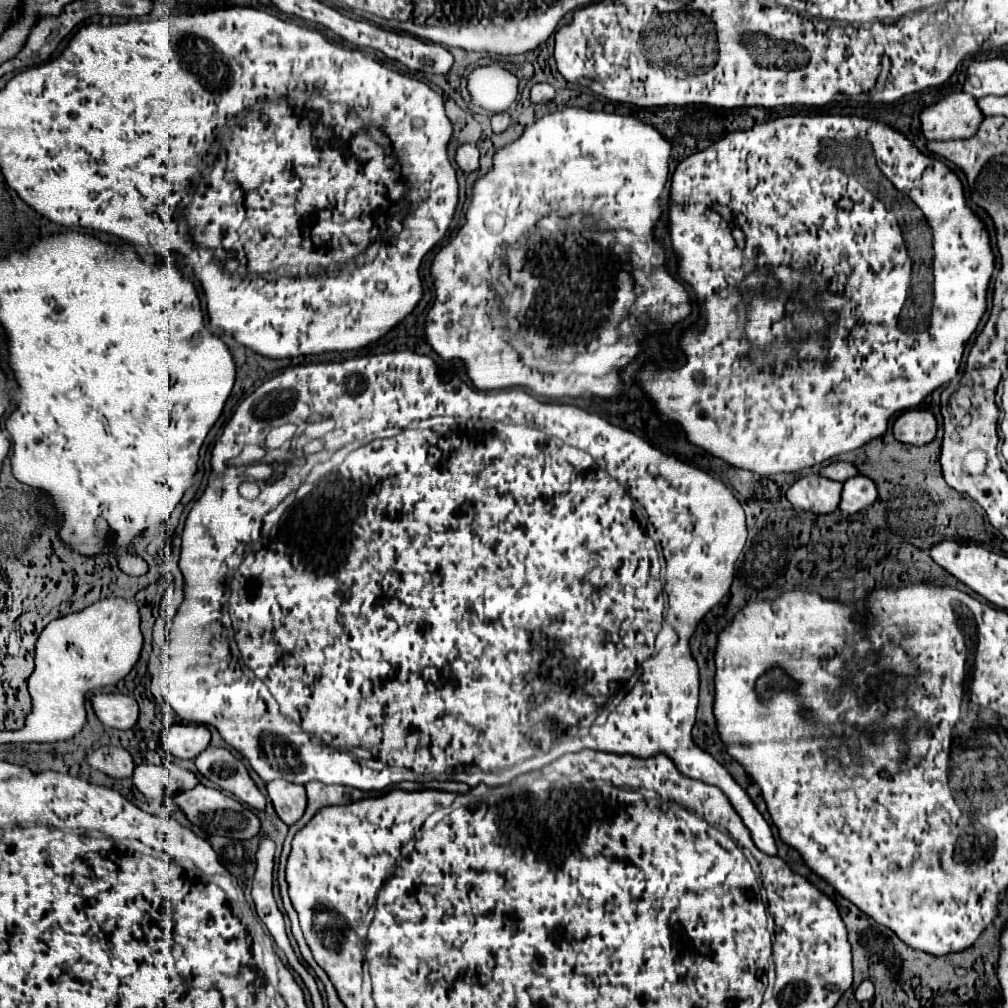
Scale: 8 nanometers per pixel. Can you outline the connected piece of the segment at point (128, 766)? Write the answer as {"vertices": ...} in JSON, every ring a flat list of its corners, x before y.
{"vertices":[[100,747,98,751,92,751,86,757,88,765,94,769,100,769,102,773,122,779,122,777,130,777,134,771,134,761,130,757,130,753,122,747]]}

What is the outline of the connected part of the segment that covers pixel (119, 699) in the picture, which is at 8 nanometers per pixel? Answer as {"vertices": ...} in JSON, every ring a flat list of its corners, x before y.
{"vertices":[[98,693,90,697,96,717,106,727,132,729,138,721,138,703,130,695,122,693]]}

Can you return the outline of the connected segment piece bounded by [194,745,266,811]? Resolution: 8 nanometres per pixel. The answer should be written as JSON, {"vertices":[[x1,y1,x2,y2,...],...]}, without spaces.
{"vertices":[[206,747,194,759,194,765,198,773,202,773,208,781,224,791,230,791,248,807,256,811,262,811,266,807,266,799,250,779,244,763,234,757,226,747]]}

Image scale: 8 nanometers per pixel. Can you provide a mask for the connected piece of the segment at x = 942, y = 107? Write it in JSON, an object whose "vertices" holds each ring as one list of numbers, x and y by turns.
{"vertices":[[950,93,938,103,922,109,920,127,926,139,950,141,968,139,978,131,984,115,980,113,976,99,968,93]]}

